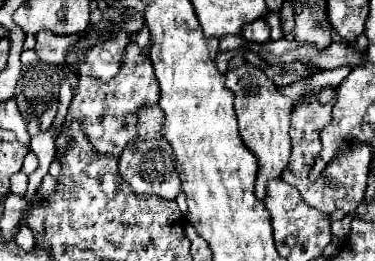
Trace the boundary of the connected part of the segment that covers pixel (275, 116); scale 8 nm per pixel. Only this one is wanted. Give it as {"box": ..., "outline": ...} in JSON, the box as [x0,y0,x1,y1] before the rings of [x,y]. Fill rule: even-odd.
{"box":[225,63,293,199],"outline":[[[243,63],[241,67],[229,69],[225,73],[227,89],[235,93],[235,111],[239,119],[239,133],[243,137],[243,143],[257,155],[259,159],[259,173],[255,183],[255,195],[263,199],[265,187],[269,179],[277,179],[281,171],[289,163],[291,155],[291,141],[289,141],[289,113],[293,107],[293,101],[279,93],[277,85],[265,75],[263,69]]]}

